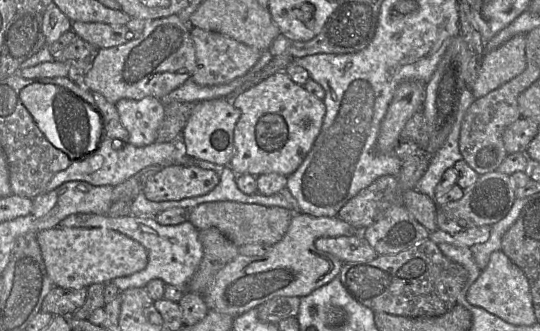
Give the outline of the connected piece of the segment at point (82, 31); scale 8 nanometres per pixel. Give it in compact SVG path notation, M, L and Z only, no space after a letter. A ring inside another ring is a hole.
M72 22L72 30L91 49L110 48L137 38L140 33L129 30L126 25L111 25L100 22Z

